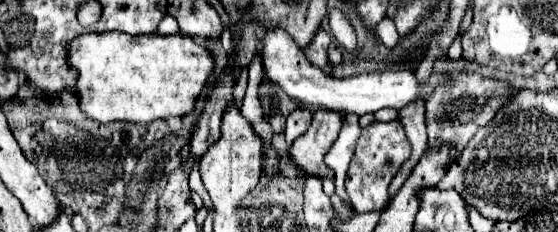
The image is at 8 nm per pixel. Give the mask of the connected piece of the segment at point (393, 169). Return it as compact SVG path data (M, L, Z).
M400 120L392 122L374 122L372 126L364 128L354 152L354 158L348 168L346 176L346 192L352 200L356 212L380 212L388 204L388 186L400 166L410 158L412 146L406 138L404 126Z

